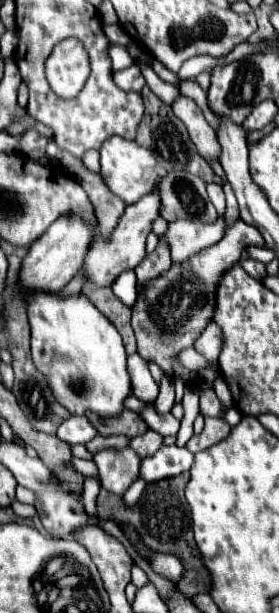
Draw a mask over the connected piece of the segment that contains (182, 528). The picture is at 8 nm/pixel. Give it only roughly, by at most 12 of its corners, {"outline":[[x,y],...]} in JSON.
{"outline":[[190,473],[148,483],[134,507],[100,489],[98,515],[178,555],[184,595],[210,591],[184,497]]}

